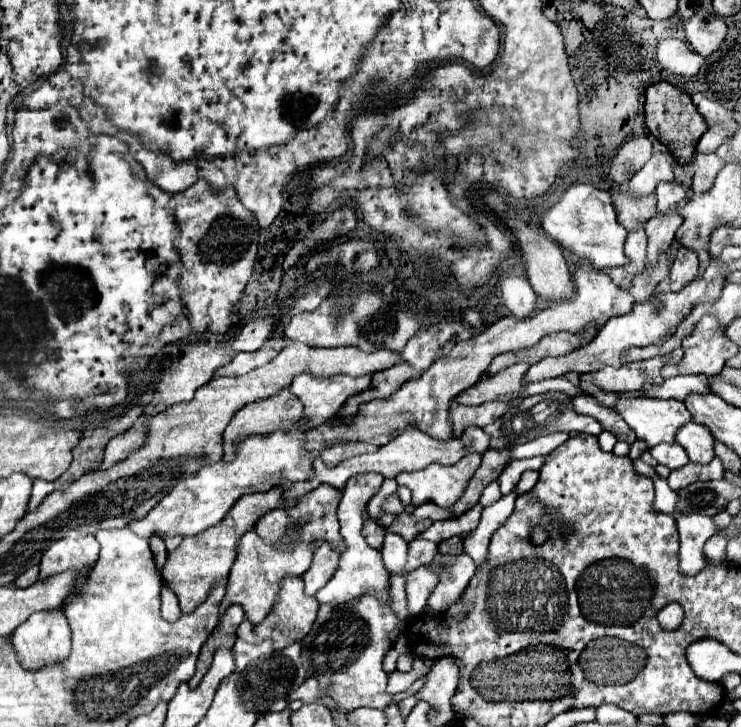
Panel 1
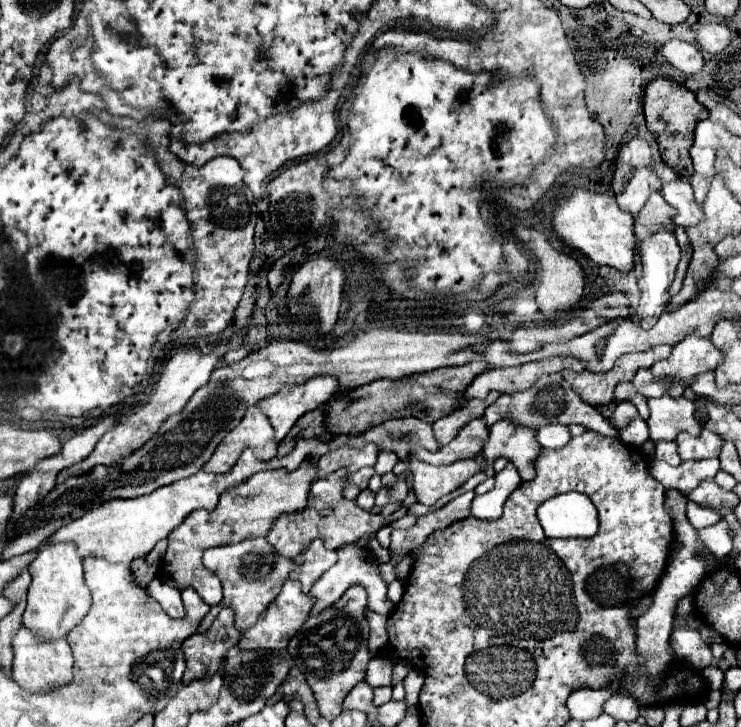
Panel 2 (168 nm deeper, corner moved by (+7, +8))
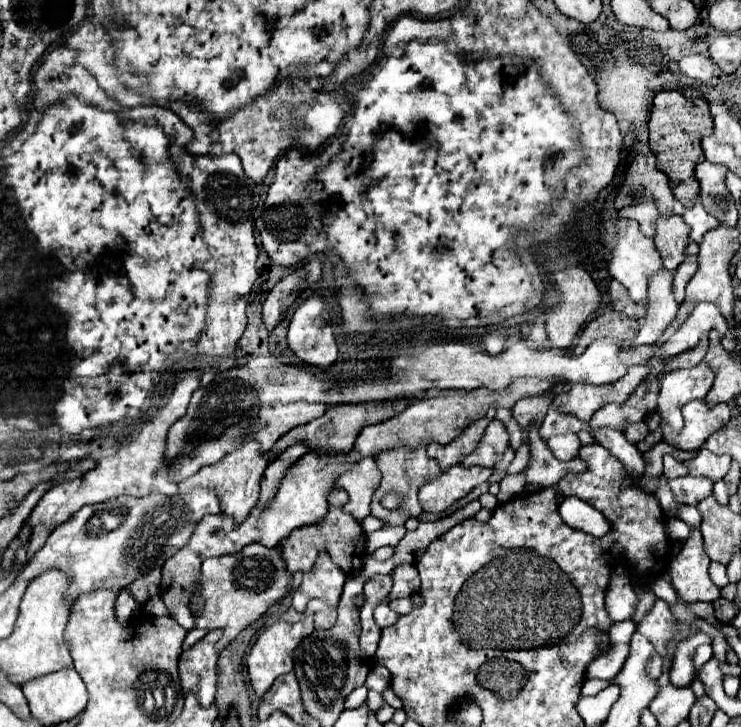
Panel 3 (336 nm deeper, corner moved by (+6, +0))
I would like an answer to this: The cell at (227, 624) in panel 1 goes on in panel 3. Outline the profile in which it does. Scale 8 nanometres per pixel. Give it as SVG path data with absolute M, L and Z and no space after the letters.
M209 631L201 641L197 641L191 649L181 653L179 659L179 675L181 687L185 693L195 693L203 707L209 707L215 699L217 687L217 657L215 643L221 639L223 631Z

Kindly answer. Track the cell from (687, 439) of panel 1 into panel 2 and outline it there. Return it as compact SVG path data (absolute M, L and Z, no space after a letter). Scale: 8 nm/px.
M702 429L700 437L680 433L676 443L678 443L678 453L680 453L682 461L700 461L700 459L718 457L724 447L722 437L714 435L708 429Z

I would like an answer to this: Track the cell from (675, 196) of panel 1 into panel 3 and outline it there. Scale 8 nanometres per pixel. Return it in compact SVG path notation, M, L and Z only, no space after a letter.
M695 203L693 207L685 207L685 211L683 211L683 221L691 227L689 239L695 241L695 243L699 243L701 237L703 237L709 229L713 229L713 227L719 225L719 221L717 221L715 217L711 217L711 215L705 213L705 209L703 209L701 203Z

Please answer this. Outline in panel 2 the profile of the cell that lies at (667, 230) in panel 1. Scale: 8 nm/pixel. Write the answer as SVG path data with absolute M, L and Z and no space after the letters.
M664 229L640 243L640 263L642 263L644 271L642 271L642 279L638 281L638 285L642 289L642 297L636 307L636 315L640 319L638 325L642 329L650 329L656 323L656 319L666 311L666 305L670 303L668 289L674 281L674 271L676 271L678 261L680 261L680 247L676 243L676 237Z

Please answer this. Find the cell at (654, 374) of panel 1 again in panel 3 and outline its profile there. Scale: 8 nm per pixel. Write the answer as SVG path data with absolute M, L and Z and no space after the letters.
M631 365L627 375L611 385L589 385L589 383L571 383L569 391L555 397L555 405L563 407L563 411L577 415L581 421L589 421L595 411L599 411L607 403L621 405L635 387L649 375L647 365Z

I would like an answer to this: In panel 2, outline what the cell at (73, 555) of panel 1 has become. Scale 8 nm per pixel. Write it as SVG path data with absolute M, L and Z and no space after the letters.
M54 543L44 547L28 567L32 583L28 589L28 605L22 615L22 625L34 631L42 641L64 639L88 613L90 591L84 583L82 559L76 555L74 543Z

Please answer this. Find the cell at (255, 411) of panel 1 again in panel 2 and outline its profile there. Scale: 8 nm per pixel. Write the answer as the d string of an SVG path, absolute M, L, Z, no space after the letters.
M254 405L246 411L240 425L222 439L202 471L228 473L244 449L254 449L254 455L260 461L270 461L276 457L276 447L278 443L274 441L274 429L270 427L270 421L260 413L260 407Z

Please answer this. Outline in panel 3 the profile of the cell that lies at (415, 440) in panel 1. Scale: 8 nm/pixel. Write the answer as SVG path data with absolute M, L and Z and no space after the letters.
M491 421L489 427L485 429L477 449L467 455L461 465L463 467L493 467L495 461L505 453L505 449L509 447L509 435L505 431L505 427L499 421Z

